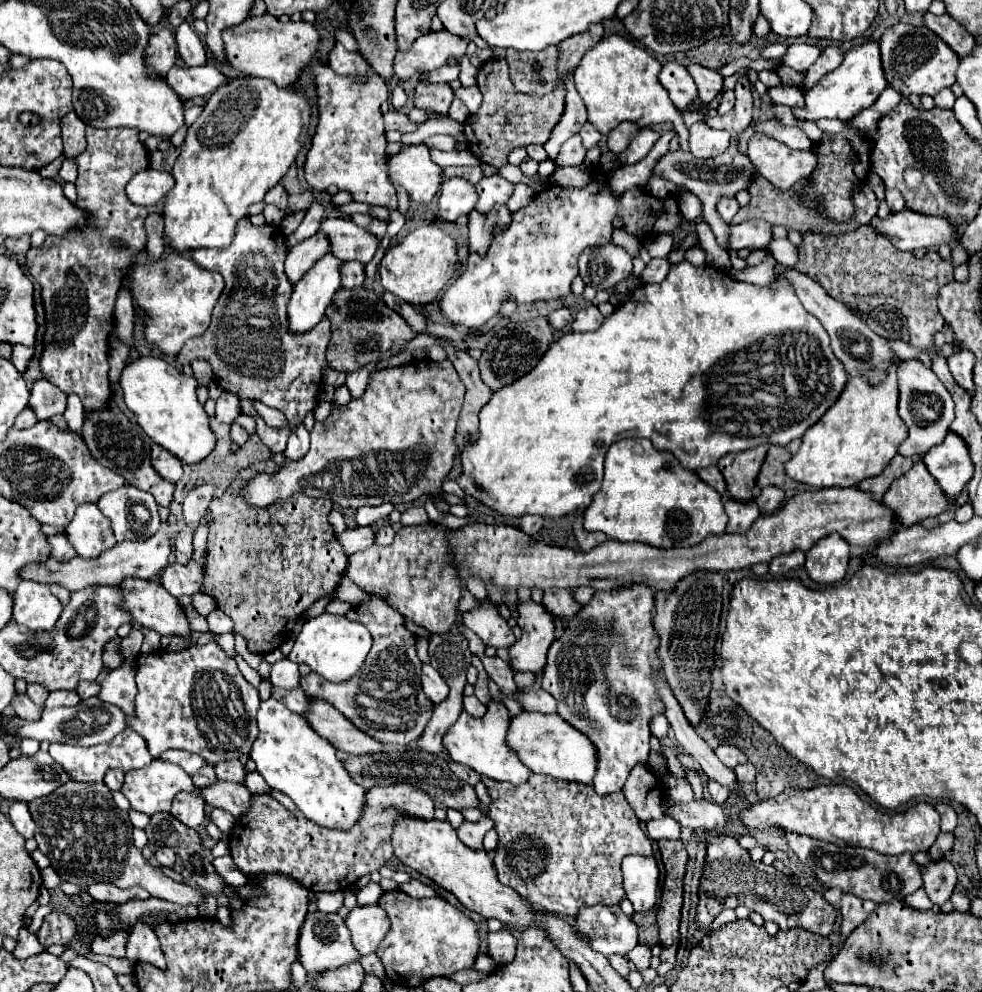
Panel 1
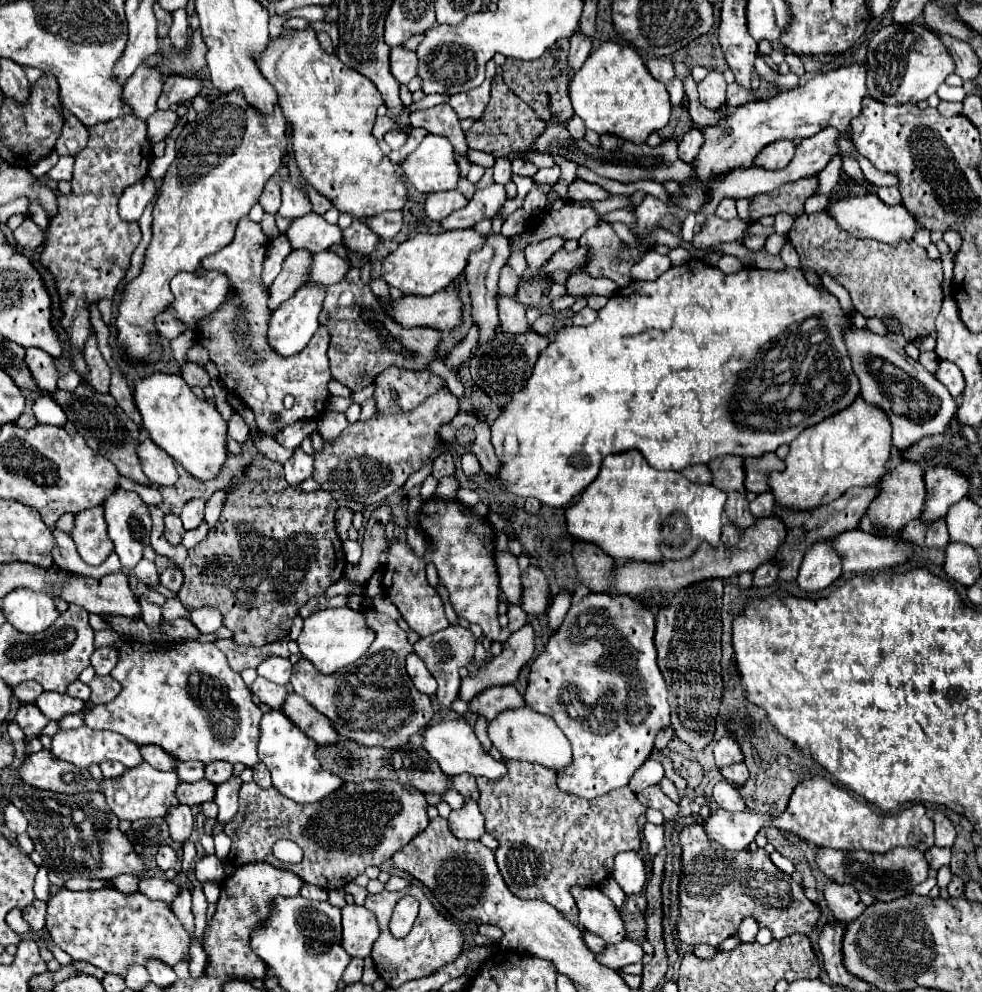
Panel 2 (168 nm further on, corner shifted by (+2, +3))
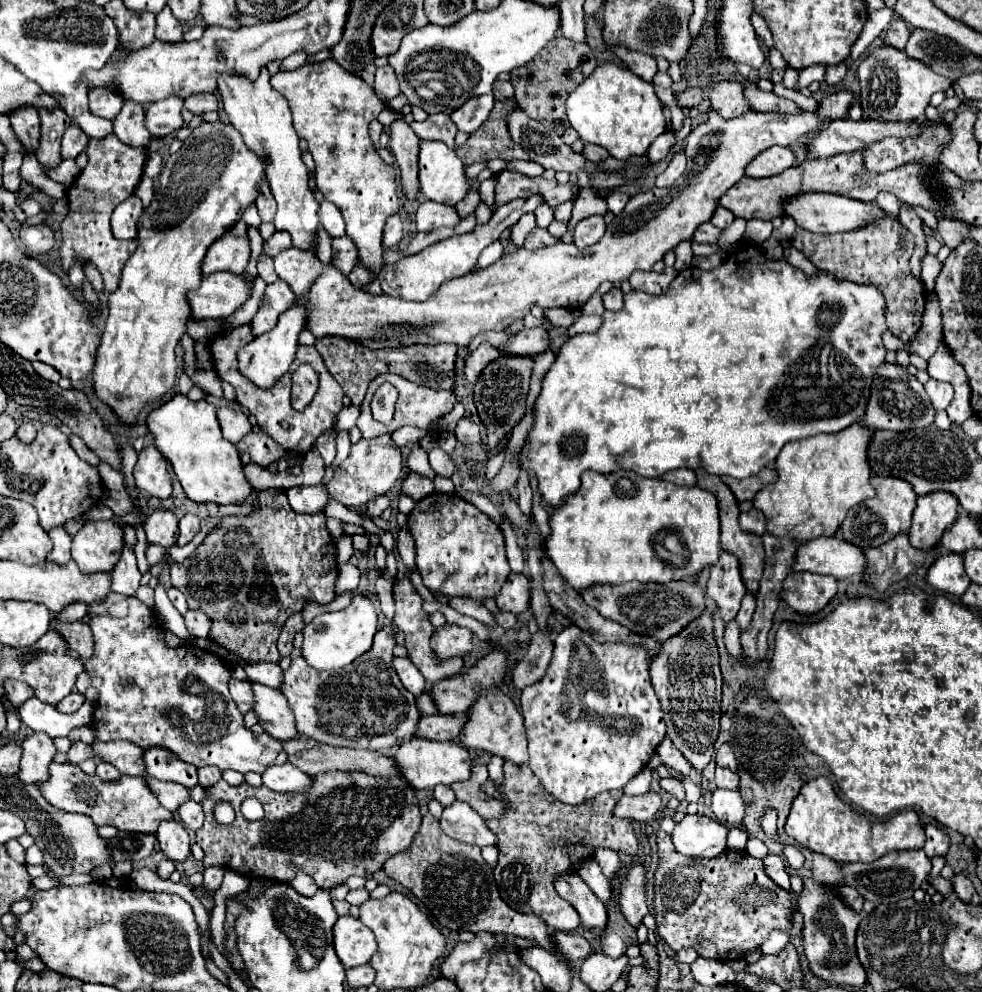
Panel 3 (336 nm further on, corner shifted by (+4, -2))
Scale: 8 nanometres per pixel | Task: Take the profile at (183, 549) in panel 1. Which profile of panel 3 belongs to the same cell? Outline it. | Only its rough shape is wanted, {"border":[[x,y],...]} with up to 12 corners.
{"border":[[153,510],[145,520],[149,544],[177,544],[177,518]]}

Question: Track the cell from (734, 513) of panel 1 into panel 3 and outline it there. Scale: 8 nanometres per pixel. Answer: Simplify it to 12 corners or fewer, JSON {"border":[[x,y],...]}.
{"border":[[723,552],[707,596],[727,624],[745,596],[737,558]]}

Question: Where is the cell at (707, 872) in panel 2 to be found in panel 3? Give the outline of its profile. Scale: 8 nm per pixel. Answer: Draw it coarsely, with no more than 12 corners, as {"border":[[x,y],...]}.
{"border":[[657,832],[653,914],[675,952],[739,960],[791,930],[789,894],[737,850]]}

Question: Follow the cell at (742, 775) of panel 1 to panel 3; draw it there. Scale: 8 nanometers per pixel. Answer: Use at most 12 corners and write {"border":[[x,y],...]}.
{"border":[[727,768],[715,772],[717,788],[737,790],[739,776]]}

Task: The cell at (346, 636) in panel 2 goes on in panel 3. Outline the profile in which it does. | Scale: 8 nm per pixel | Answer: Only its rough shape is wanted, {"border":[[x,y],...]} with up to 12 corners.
{"border":[[353,596],[303,630],[303,658],[337,670],[365,654],[377,610]]}

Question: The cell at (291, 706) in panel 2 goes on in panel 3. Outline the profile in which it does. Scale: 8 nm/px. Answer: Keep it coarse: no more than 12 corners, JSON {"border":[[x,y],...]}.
{"border":[[253,684],[253,712],[277,740],[297,736],[279,690]]}

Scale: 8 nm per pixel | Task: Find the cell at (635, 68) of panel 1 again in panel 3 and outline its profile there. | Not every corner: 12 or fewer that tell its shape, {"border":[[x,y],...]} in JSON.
{"border":[[613,62],[569,94],[583,142],[617,160],[665,132],[653,84]]}

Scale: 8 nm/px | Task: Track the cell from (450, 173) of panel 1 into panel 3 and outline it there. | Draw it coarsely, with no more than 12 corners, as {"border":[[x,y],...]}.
{"border":[[469,192],[455,208],[459,216],[469,216],[479,204],[479,194]]}

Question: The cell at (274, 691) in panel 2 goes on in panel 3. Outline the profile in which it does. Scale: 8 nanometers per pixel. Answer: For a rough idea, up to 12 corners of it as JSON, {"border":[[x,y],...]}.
{"border":[[229,678],[229,692],[239,712],[253,704],[251,682]]}

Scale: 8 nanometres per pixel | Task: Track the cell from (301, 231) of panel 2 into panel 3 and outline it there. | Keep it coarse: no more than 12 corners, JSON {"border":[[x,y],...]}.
{"border":[[275,232],[263,244],[265,256],[291,248],[287,232]]}

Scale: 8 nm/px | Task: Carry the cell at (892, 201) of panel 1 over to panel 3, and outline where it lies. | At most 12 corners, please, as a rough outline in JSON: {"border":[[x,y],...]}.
{"border":[[881,192],[875,204],[891,216],[899,212],[899,200]]}

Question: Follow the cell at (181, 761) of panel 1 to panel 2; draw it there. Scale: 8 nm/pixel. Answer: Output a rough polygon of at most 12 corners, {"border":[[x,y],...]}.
{"border":[[157,745],[141,747],[143,759],[161,771],[181,763]]}

